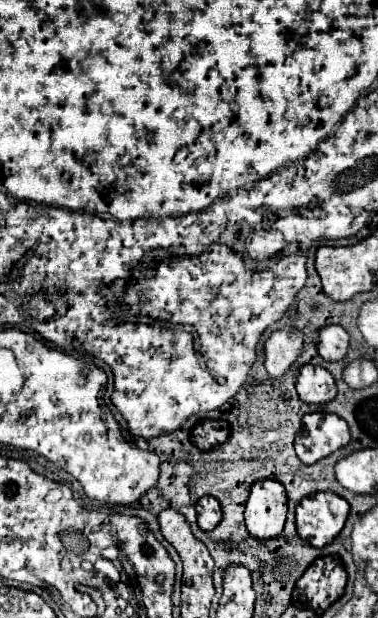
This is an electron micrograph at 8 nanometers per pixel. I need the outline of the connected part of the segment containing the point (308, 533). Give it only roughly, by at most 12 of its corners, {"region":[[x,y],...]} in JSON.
{"region":[[319,491],[297,505],[297,533],[329,545],[345,525],[349,503]]}

